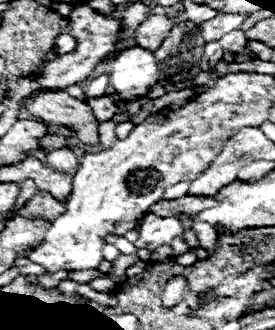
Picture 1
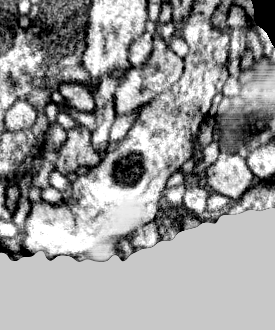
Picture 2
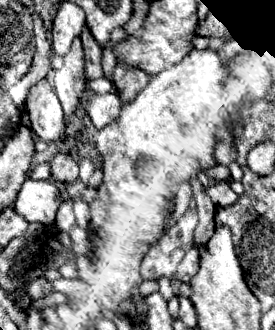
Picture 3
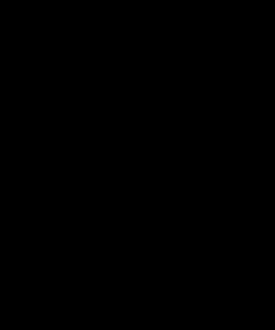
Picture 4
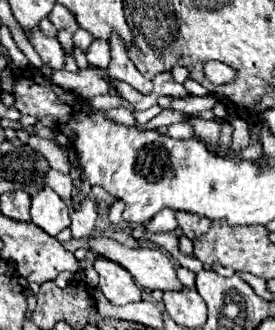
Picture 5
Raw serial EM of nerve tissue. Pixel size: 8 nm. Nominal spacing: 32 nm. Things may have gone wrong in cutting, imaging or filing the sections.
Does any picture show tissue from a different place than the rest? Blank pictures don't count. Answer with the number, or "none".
none

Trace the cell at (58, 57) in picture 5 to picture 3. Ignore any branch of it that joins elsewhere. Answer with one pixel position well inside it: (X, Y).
(158, 322)

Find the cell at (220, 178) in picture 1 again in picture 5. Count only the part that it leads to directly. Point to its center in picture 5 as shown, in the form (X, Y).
(87, 83)

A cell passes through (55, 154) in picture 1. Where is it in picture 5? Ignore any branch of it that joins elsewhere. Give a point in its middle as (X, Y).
(165, 222)

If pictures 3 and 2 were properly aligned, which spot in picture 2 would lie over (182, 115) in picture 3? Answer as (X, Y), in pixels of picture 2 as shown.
(69, 210)

